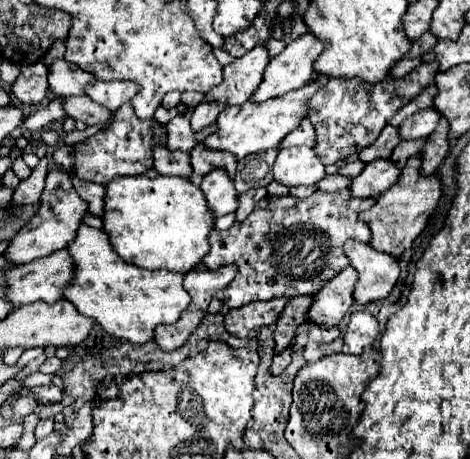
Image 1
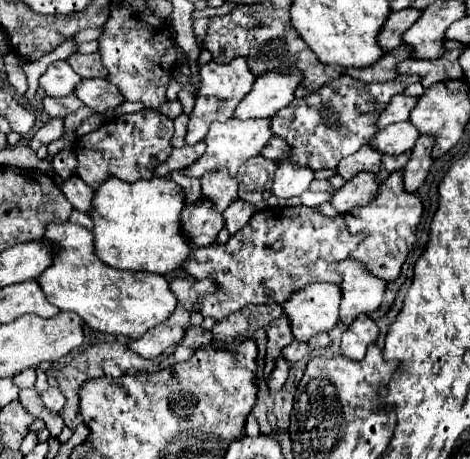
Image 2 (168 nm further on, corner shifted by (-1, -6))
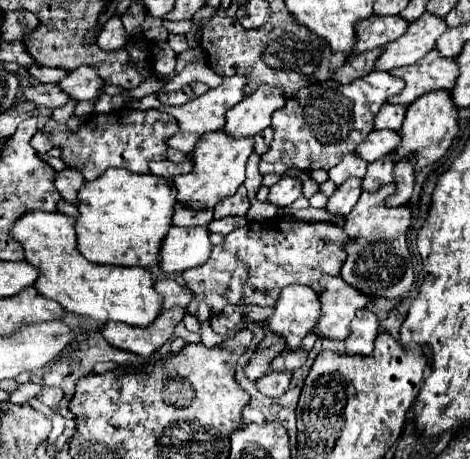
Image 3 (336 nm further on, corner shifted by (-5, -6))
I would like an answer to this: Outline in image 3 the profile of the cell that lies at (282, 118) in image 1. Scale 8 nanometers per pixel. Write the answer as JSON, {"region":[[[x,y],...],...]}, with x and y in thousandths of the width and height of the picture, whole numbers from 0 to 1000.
{"region":[[[474,285],[436,290],[406,329],[411,368],[394,381],[368,386],[368,403],[377,412],[377,442],[402,455],[453,455],[453,447],[487,429],[504,416],[509,403],[521,394],[521,355],[526,342],[538,333],[538,303],[496,303]]]}

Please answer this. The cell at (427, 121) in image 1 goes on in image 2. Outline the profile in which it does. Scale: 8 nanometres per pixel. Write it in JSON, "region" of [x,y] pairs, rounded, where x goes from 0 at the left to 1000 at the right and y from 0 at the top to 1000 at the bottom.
{"region":[[[857,264],[857,268],[836,268],[819,281],[811,281],[789,307],[785,316],[802,329],[811,329],[815,338],[849,338],[849,333],[862,333],[862,329],[874,329],[879,325],[879,312],[887,307],[896,290],[870,268],[870,264]]]}

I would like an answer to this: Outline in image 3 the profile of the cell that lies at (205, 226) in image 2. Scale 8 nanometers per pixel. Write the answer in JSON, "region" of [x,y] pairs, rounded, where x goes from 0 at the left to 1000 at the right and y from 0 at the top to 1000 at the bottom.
{"region":[[[364,495],[343,534],[343,590],[389,595],[436,573],[449,556],[440,495]]]}

